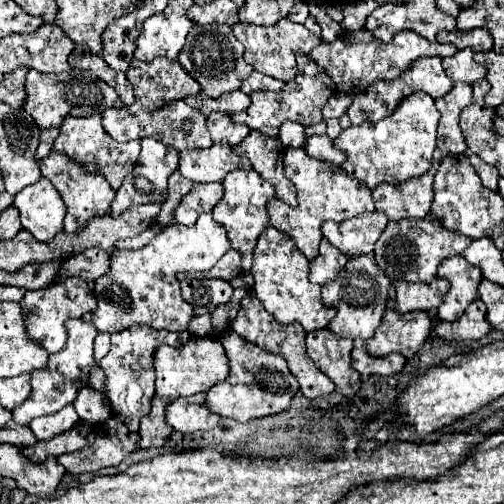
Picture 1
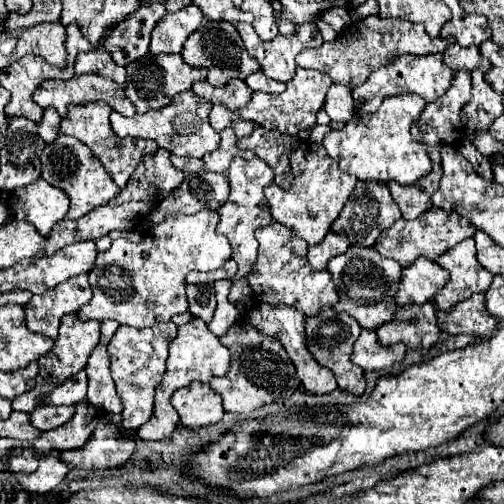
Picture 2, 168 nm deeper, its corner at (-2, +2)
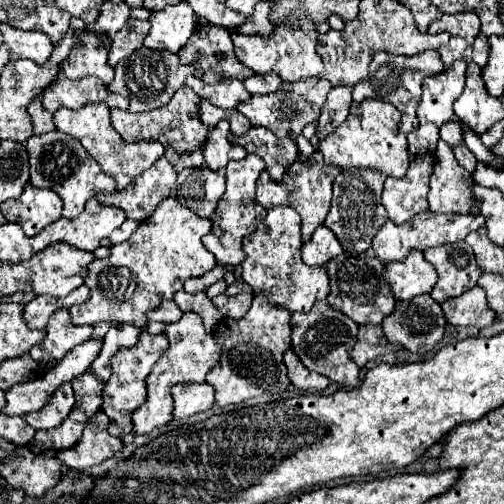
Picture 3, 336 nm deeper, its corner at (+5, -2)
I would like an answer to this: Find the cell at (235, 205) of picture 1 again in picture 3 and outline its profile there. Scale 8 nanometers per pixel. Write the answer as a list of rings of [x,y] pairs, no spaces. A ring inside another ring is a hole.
[[[248,155],[242,161],[230,161],[226,165],[226,193],[222,195],[216,211],[210,217],[210,221],[212,221],[210,233],[204,235],[204,239],[202,239],[202,243],[214,253],[214,257],[220,265],[236,267],[244,261],[242,239],[246,235],[250,235],[252,231],[256,231],[258,223],[266,215],[266,209],[256,201],[256,195],[254,195],[254,185],[256,185],[256,179],[262,169],[264,169],[264,161],[256,155]]]

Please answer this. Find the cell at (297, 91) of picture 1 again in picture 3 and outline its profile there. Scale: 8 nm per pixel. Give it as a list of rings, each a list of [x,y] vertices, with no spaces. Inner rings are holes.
[[[308,77],[308,79],[292,81],[292,83],[282,81],[280,89],[276,93],[252,95],[252,99],[248,103],[240,103],[236,109],[244,117],[248,117],[248,121],[254,127],[266,127],[272,133],[276,133],[276,137],[298,137],[308,123],[318,121],[320,109],[324,105],[330,89],[332,89],[332,85],[320,77]]]

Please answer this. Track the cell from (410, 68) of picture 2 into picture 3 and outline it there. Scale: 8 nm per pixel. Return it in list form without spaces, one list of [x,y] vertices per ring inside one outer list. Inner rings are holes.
[[[428,49],[426,53],[418,55],[390,55],[390,53],[376,53],[376,57],[370,63],[368,77],[364,81],[358,81],[354,85],[354,101],[364,101],[364,99],[380,99],[392,103],[402,119],[400,119],[400,131],[410,133],[416,129],[416,105],[420,103],[422,95],[422,81],[426,77],[432,77],[444,69],[444,63],[440,61],[440,55],[436,49]]]

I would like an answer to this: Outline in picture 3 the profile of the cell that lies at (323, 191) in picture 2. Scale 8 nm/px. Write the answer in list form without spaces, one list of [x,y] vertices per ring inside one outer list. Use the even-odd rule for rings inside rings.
[[[310,155],[310,157],[300,157],[284,175],[284,179],[280,183],[274,183],[270,179],[270,175],[266,171],[260,173],[258,181],[256,181],[256,200],[262,207],[270,209],[276,205],[290,205],[292,209],[296,209],[302,217],[300,229],[302,229],[302,241],[308,241],[312,237],[312,233],[316,231],[316,227],[320,227],[330,211],[330,199],[332,199],[332,181],[336,177],[336,171],[330,169],[332,165],[328,165],[324,161],[322,155]]]

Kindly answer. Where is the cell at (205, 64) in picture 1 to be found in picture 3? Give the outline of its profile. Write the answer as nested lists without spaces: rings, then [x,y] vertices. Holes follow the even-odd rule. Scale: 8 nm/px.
[[[198,25],[178,55],[184,65],[200,65],[206,83],[216,83],[224,77],[236,77],[242,81],[254,73],[236,59],[230,31],[224,27]]]

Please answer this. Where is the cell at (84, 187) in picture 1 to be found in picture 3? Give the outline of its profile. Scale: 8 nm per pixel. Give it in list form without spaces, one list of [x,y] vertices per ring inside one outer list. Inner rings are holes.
[[[50,131],[44,135],[32,135],[26,141],[28,161],[30,161],[30,183],[34,187],[46,187],[60,195],[64,201],[64,217],[74,219],[84,211],[84,205],[90,197],[100,191],[114,191],[116,181],[112,175],[104,173],[100,165],[88,155],[88,151],[70,135],[60,131]]]

